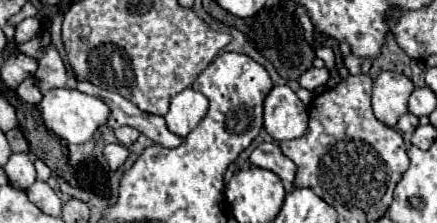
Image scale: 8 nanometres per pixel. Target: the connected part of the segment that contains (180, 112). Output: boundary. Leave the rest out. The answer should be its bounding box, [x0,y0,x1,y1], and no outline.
[165,89,209,137]

